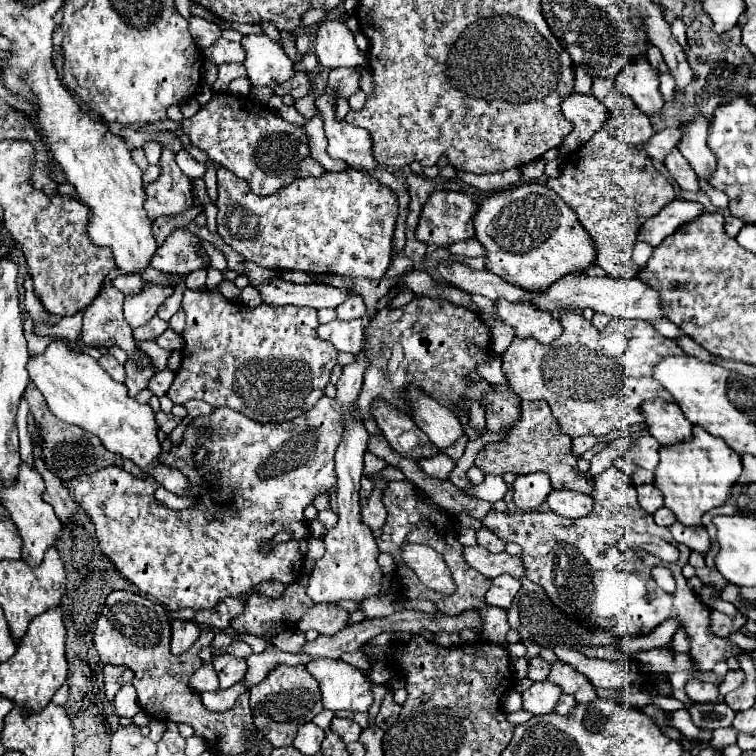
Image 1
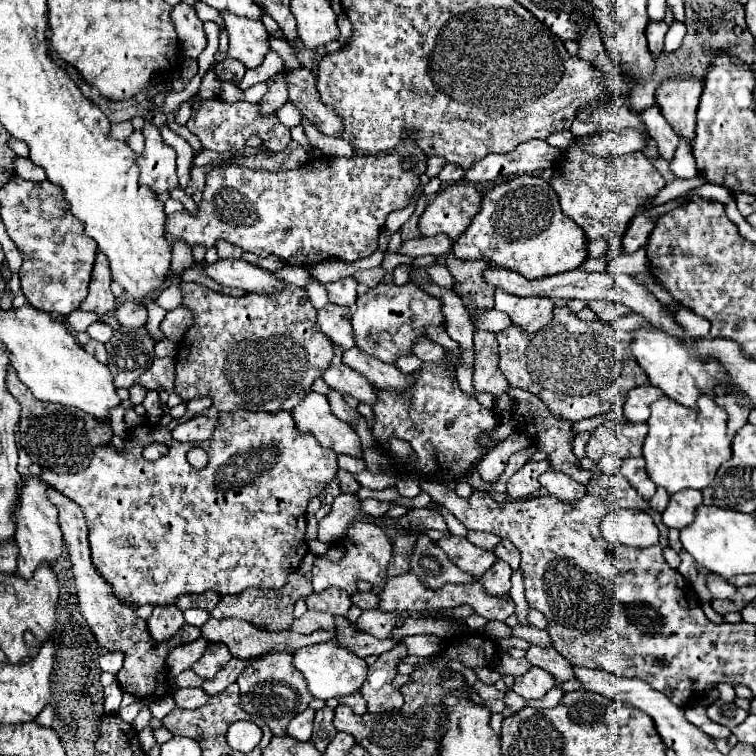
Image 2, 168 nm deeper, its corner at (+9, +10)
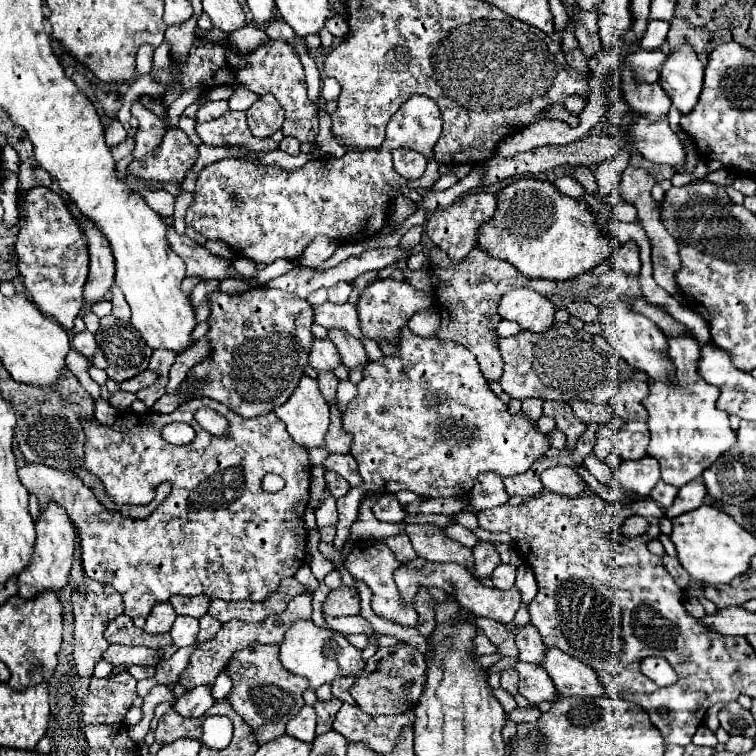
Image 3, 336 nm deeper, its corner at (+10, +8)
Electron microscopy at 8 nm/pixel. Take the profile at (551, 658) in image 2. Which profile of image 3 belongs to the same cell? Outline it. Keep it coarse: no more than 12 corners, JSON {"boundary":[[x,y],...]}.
{"boundary":[[532,625],[518,627],[520,661],[542,665],[546,647]]}

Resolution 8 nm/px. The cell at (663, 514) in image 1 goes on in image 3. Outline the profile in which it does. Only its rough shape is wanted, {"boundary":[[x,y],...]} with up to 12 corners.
{"boundary":[[658,481],[650,491],[650,499],[668,509],[678,489]]}

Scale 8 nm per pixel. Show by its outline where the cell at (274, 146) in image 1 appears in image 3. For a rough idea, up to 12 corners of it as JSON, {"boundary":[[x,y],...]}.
{"boundary":[[244,111],[196,123],[196,133],[212,147],[253,152],[278,149],[271,138],[254,137]]}

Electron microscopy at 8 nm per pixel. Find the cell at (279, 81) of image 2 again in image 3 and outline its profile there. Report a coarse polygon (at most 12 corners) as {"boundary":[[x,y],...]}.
{"boundary":[[270,93],[246,111],[252,135],[270,137],[282,127],[284,109]]}

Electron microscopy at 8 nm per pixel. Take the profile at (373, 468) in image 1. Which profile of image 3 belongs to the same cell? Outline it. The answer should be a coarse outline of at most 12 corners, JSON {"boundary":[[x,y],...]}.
{"boundary":[[304,375],[274,413],[296,445],[324,447],[330,407]]}

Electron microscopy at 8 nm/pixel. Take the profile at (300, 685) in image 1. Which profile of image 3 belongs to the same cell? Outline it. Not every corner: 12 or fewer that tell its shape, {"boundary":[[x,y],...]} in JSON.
{"boundary":[[276,645],[232,655],[228,701],[258,743],[286,733],[304,707],[304,679]]}

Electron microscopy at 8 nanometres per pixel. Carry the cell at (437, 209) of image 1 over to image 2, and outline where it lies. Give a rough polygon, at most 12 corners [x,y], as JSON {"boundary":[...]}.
{"boundary":[[449,185],[419,219],[427,237],[457,241],[479,213],[473,185]]}

